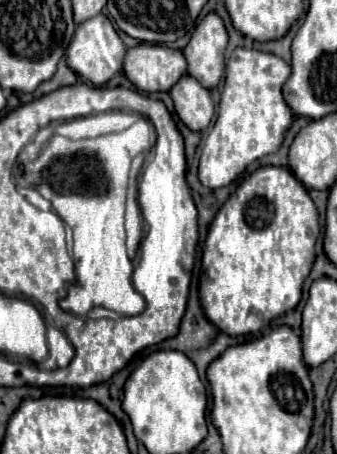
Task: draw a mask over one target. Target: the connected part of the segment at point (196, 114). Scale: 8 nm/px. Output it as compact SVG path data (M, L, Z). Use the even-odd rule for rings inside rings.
M184 75L172 89L170 97L174 101L174 111L178 119L190 131L204 131L214 117L214 103L208 93L194 77Z

